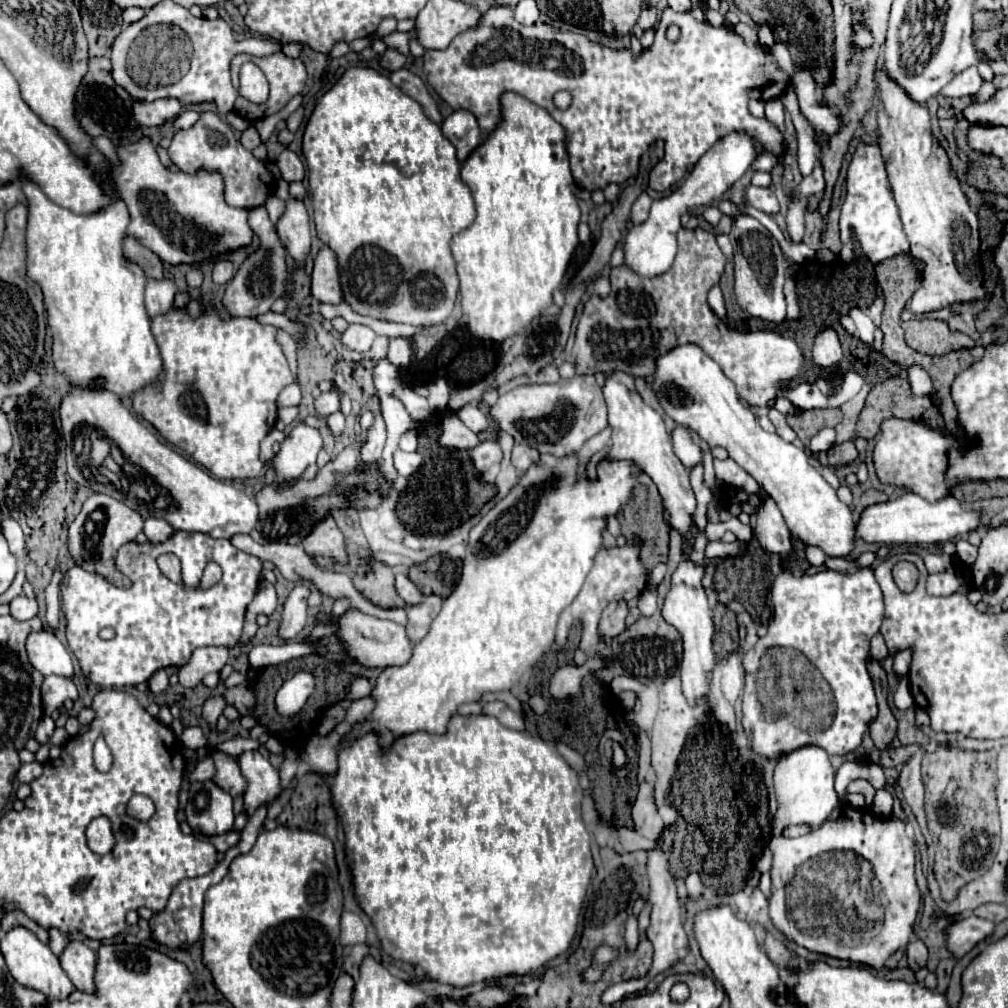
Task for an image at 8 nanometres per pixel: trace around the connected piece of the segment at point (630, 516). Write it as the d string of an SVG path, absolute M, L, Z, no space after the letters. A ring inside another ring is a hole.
M642 475L640 477L640 487L636 489L632 503L628 503L628 507L624 507L624 511L618 515L618 521L622 525L622 535L626 537L626 541L632 541L632 539L642 541L638 559L642 561L642 565L646 569L652 569L658 563L666 563L666 555L668 555L668 533L670 533L670 529L664 523L662 501L660 501L660 495L656 491L656 485L648 479L648 475Z

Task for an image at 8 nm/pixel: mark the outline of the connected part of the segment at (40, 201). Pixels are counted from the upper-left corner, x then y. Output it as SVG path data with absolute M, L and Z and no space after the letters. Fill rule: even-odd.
M22 177L20 183L28 199L28 277L36 281L44 293L48 325L54 337L52 359L56 369L64 373L72 385L86 387L90 381L94 381L94 377L102 377L104 385L112 393L120 397L132 397L140 387L152 383L160 375L162 367L150 317L144 307L146 275L138 263L124 257L124 239L130 223L126 203L114 193L112 201L104 209L90 215L78 215L52 203L30 179Z

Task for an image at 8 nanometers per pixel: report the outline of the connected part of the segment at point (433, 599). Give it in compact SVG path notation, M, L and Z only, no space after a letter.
M426 595L426 597L422 599L422 603L412 605L412 607L408 609L408 625L406 625L406 627L408 627L408 637L410 637L414 643L422 641L422 639L428 635L430 623L432 623L434 617L440 613L442 603L444 603L442 597L438 597L438 595Z

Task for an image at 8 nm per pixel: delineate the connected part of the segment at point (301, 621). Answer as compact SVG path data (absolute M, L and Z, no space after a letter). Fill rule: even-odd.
M296 585L292 589L292 593L288 595L286 603L284 603L284 615L282 615L282 623L280 623L280 635L282 637L296 637L304 625L306 625L306 611L308 611L308 597L310 597L310 589L304 585Z

